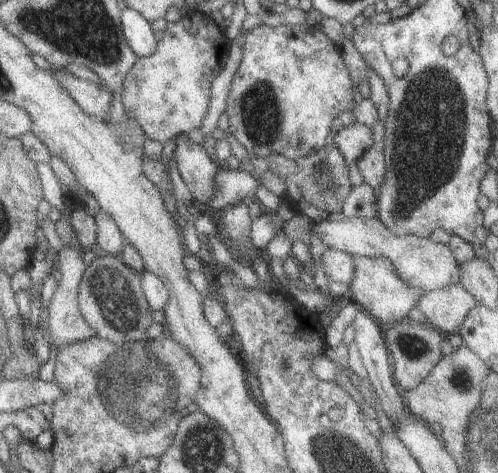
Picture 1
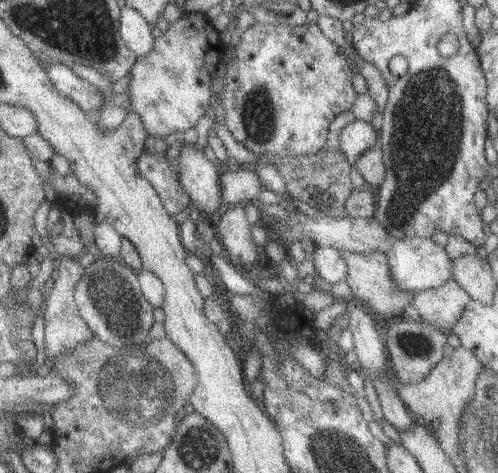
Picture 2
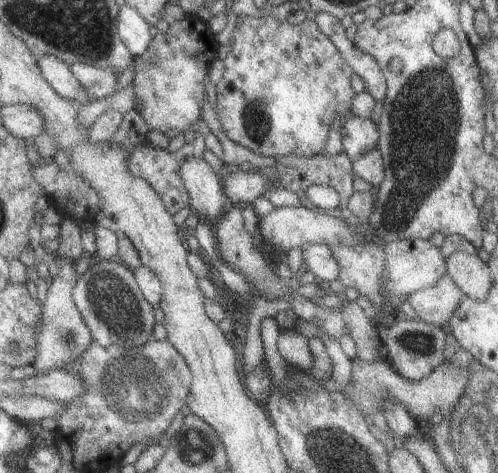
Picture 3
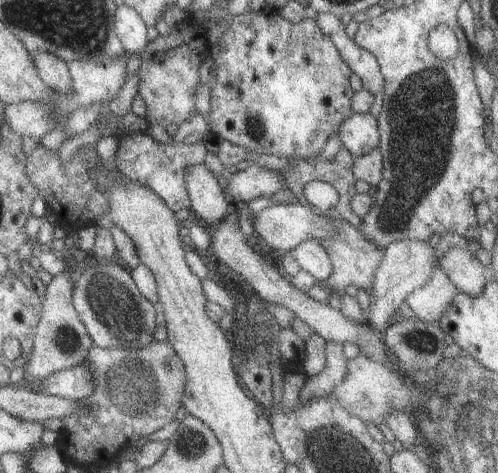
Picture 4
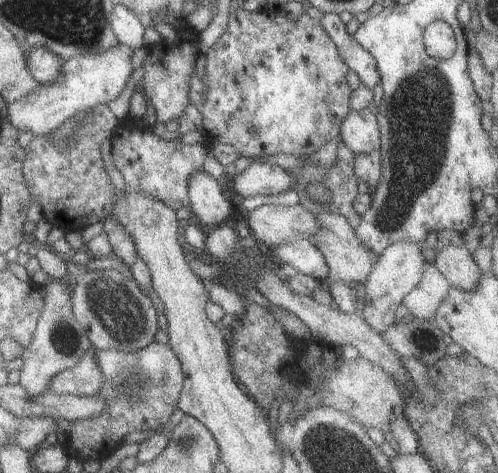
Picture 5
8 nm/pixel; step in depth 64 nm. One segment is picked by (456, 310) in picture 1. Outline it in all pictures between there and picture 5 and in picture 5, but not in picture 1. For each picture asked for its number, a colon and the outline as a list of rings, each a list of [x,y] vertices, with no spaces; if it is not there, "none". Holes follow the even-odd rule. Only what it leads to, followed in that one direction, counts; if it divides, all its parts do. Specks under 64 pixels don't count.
2: [[[449,278],[437,288],[413,294],[411,306],[419,312],[421,322],[427,322],[441,332],[449,332],[469,300],[471,298],[467,296],[467,292],[461,290],[461,286],[457,286],[453,278]]]
3: [[[443,274],[433,286],[409,294],[407,302],[415,310],[415,318],[441,328],[457,310],[461,298],[463,292],[453,284],[447,274]]]
4: [[[433,268],[429,280],[405,296],[405,304],[411,308],[417,320],[421,322],[437,322],[447,304],[455,298],[459,290],[449,282],[445,272],[441,268]]]
5: [[[425,262],[419,284],[407,296],[403,296],[401,304],[407,308],[411,318],[427,322],[433,318],[435,310],[439,308],[441,300],[447,296],[449,288],[451,284],[439,274],[435,264]]]

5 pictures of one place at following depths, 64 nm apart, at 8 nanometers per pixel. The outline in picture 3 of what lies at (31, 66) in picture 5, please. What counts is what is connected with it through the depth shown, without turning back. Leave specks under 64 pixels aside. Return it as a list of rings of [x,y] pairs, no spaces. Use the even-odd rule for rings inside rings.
[[[41,56],[37,60],[37,68],[55,94],[59,94],[65,100],[77,100],[77,104],[81,106],[87,104],[89,98],[85,96],[81,84],[77,84],[75,76],[69,72],[69,64],[55,56]]]

